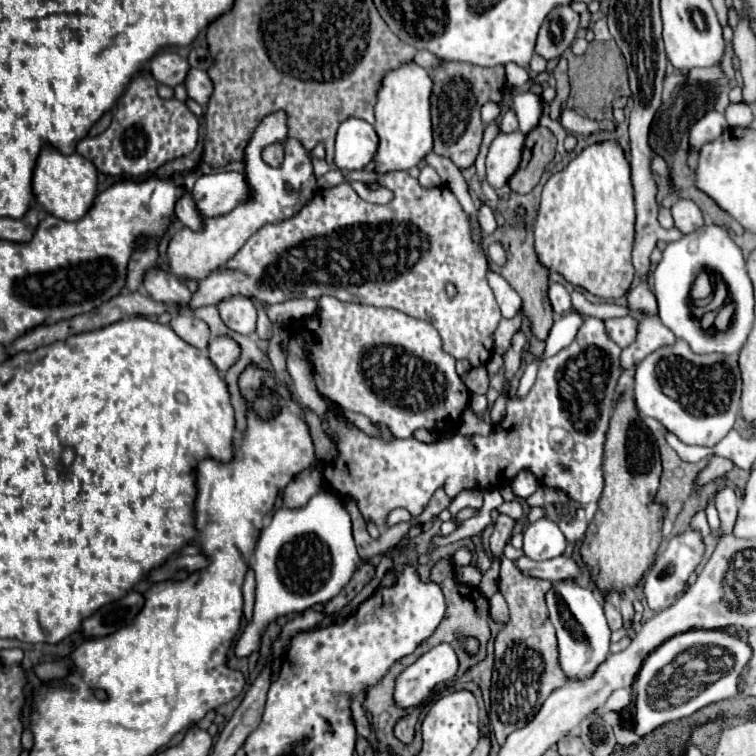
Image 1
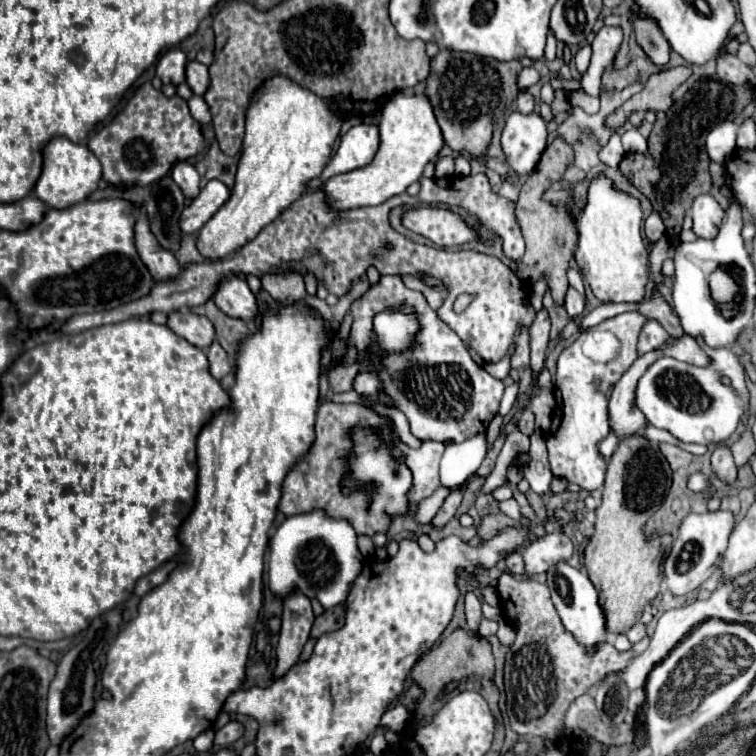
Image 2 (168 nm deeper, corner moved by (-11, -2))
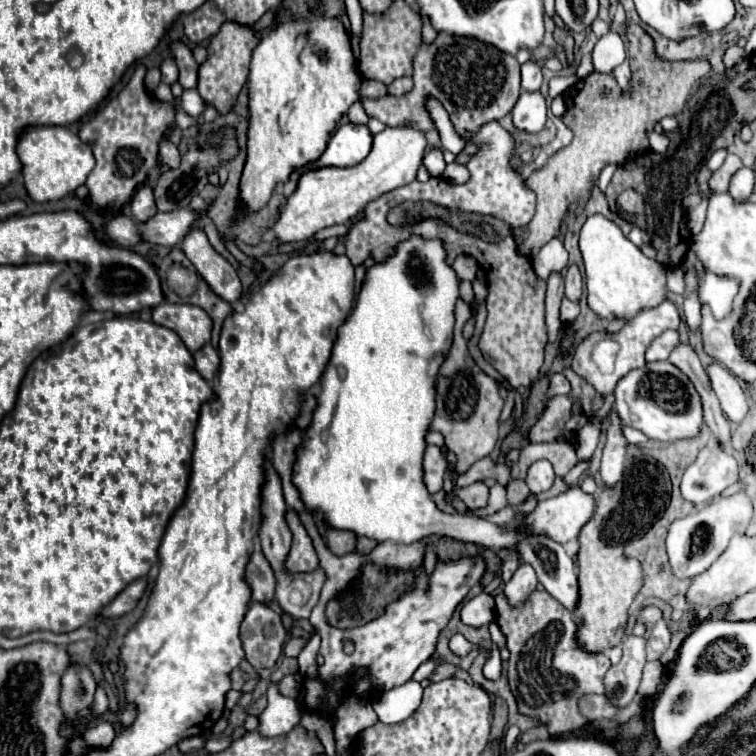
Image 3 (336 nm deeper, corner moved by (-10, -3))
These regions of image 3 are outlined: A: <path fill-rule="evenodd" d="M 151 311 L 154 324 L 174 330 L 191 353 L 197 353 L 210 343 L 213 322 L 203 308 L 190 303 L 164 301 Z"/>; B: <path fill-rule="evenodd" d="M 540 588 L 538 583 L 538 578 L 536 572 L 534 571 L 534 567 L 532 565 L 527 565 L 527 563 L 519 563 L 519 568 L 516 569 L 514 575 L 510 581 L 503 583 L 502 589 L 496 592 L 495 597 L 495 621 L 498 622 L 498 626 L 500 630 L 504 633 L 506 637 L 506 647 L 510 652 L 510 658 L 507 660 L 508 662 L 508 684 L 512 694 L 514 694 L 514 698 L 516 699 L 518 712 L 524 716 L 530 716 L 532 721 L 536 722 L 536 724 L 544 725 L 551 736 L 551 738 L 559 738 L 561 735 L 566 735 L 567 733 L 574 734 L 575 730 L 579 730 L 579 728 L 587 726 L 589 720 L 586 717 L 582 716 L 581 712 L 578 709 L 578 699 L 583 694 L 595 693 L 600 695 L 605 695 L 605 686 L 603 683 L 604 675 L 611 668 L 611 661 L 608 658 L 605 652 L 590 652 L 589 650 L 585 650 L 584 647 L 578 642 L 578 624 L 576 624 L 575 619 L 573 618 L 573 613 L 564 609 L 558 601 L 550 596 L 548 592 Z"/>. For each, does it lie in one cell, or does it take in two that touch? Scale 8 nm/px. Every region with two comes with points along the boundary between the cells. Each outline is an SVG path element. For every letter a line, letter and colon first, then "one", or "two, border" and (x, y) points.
A: one
B: two, border (502, 589), (503, 594), (511, 604), (519, 604), (533, 590), (538, 589)

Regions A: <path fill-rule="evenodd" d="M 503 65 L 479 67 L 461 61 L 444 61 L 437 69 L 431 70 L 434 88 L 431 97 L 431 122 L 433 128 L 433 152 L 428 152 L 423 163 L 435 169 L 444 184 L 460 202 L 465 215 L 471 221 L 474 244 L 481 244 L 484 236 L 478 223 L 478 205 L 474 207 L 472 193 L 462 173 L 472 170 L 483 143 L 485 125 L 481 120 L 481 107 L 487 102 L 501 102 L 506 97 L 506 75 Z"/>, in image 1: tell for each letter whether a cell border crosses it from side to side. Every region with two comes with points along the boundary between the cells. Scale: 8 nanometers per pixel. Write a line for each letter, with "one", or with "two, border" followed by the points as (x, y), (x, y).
A: two, border (433, 152), (447, 157), (462, 172)

